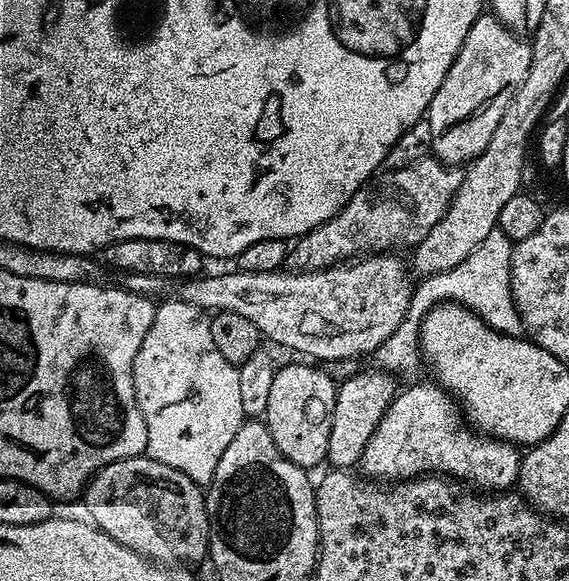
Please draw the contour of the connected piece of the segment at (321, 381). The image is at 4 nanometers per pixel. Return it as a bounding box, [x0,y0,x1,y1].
[262,361,338,469]

